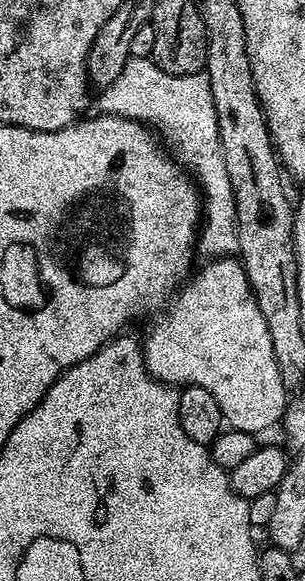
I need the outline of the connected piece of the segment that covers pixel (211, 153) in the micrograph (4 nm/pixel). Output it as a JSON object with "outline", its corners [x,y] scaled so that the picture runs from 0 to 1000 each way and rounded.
{"outline":[[[430,96],[393,131],[318,164],[325,194],[413,200],[423,207],[456,208],[515,224],[525,234],[531,225],[528,239],[538,248],[544,239],[541,253],[564,263],[567,274],[597,286],[623,282],[620,294],[656,318],[656,330],[669,339],[669,384],[643,415],[646,425],[675,444],[751,442],[780,423],[767,384],[767,336],[761,313],[748,313],[748,293],[734,286],[708,182],[695,176],[689,136],[672,122],[580,131],[541,124],[502,102]]]}

